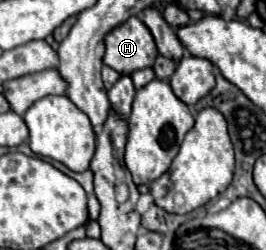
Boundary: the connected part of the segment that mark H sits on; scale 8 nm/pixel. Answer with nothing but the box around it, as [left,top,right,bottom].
[104,17,158,75]

